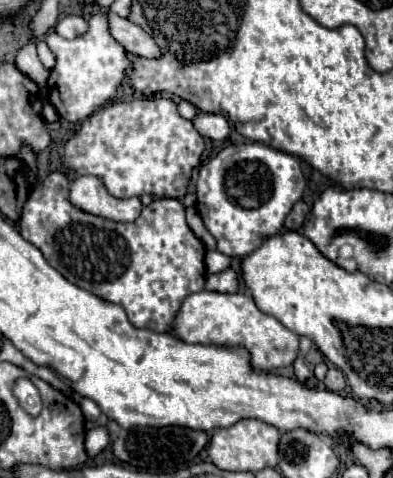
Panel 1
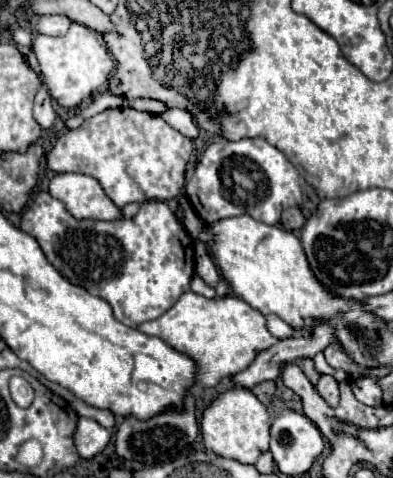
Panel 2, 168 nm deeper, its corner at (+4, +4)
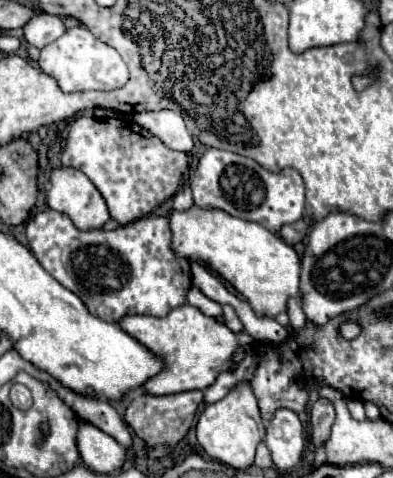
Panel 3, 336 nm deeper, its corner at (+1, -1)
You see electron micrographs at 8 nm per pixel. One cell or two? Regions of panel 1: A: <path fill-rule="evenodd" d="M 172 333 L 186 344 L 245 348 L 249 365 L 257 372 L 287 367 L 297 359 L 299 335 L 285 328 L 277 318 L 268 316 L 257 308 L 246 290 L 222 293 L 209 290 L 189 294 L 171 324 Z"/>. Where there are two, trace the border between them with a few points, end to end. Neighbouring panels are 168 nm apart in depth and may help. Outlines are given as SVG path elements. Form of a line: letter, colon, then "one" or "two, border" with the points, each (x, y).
A: one

